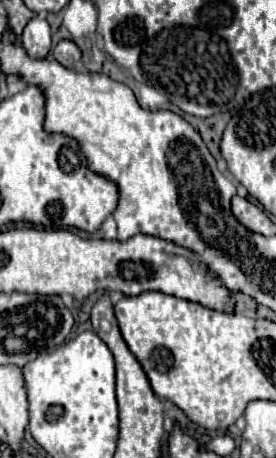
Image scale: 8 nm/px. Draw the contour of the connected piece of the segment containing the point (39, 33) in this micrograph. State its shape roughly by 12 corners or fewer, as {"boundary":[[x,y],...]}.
{"boundary":[[42,16],[26,24],[20,42],[30,58],[46,58],[52,48]]}

